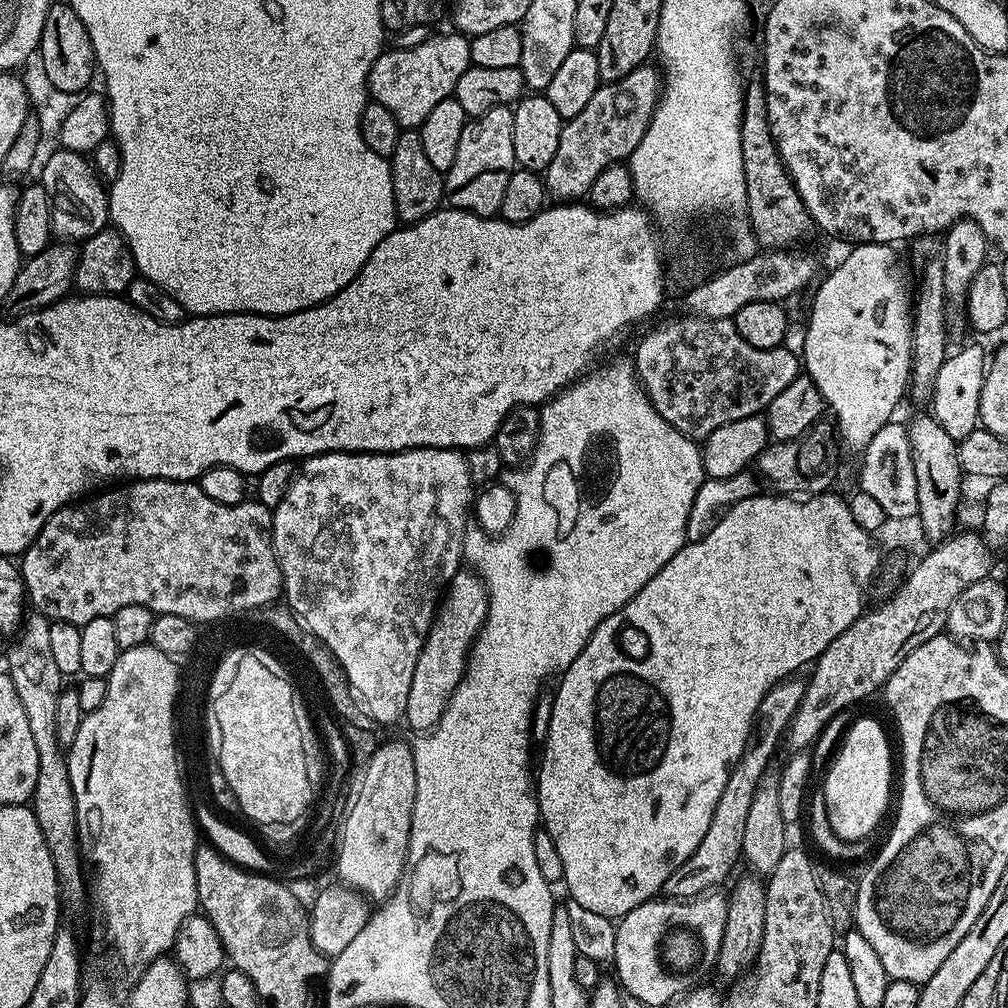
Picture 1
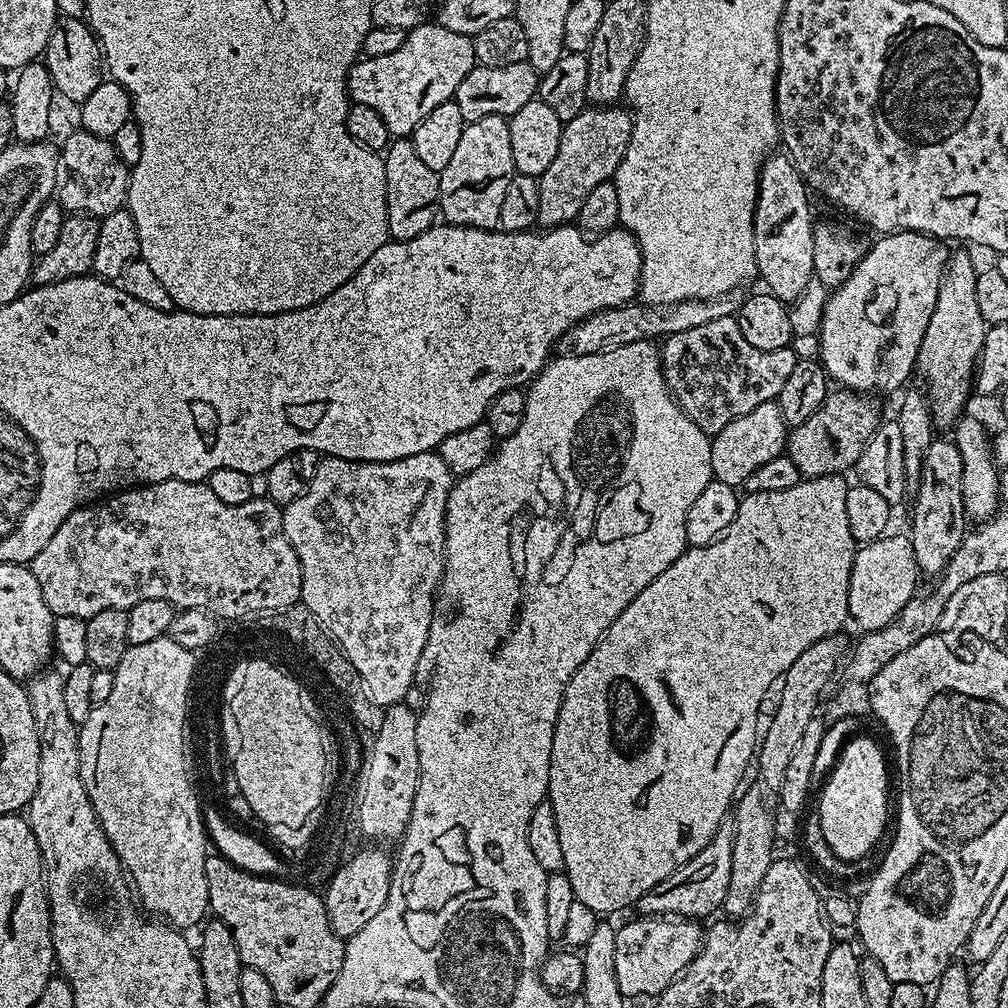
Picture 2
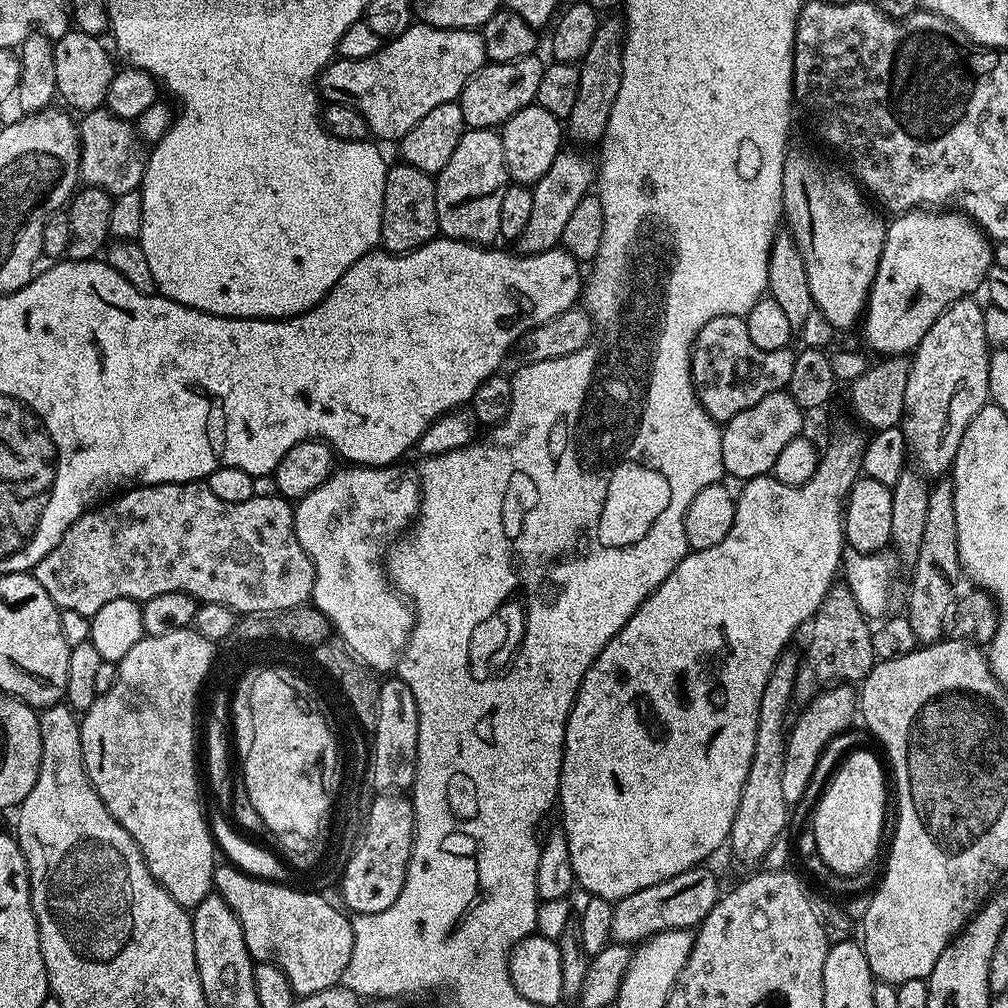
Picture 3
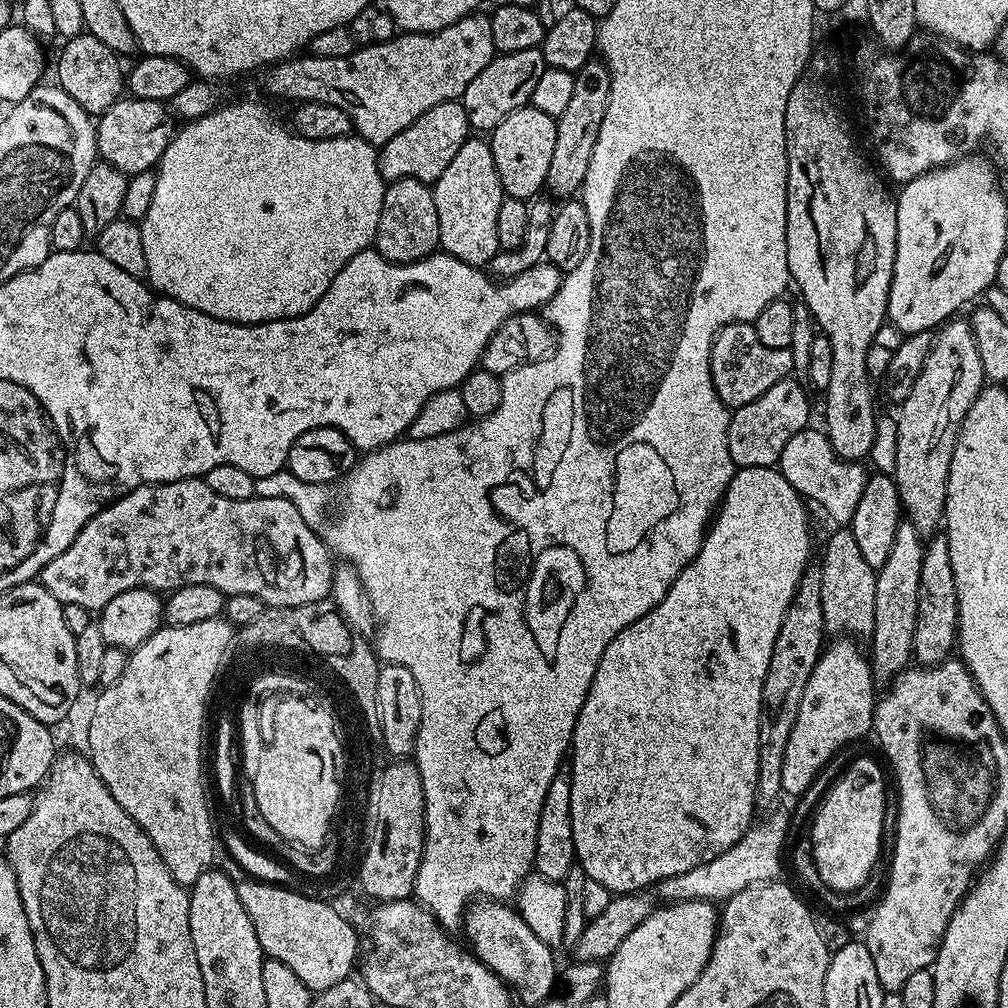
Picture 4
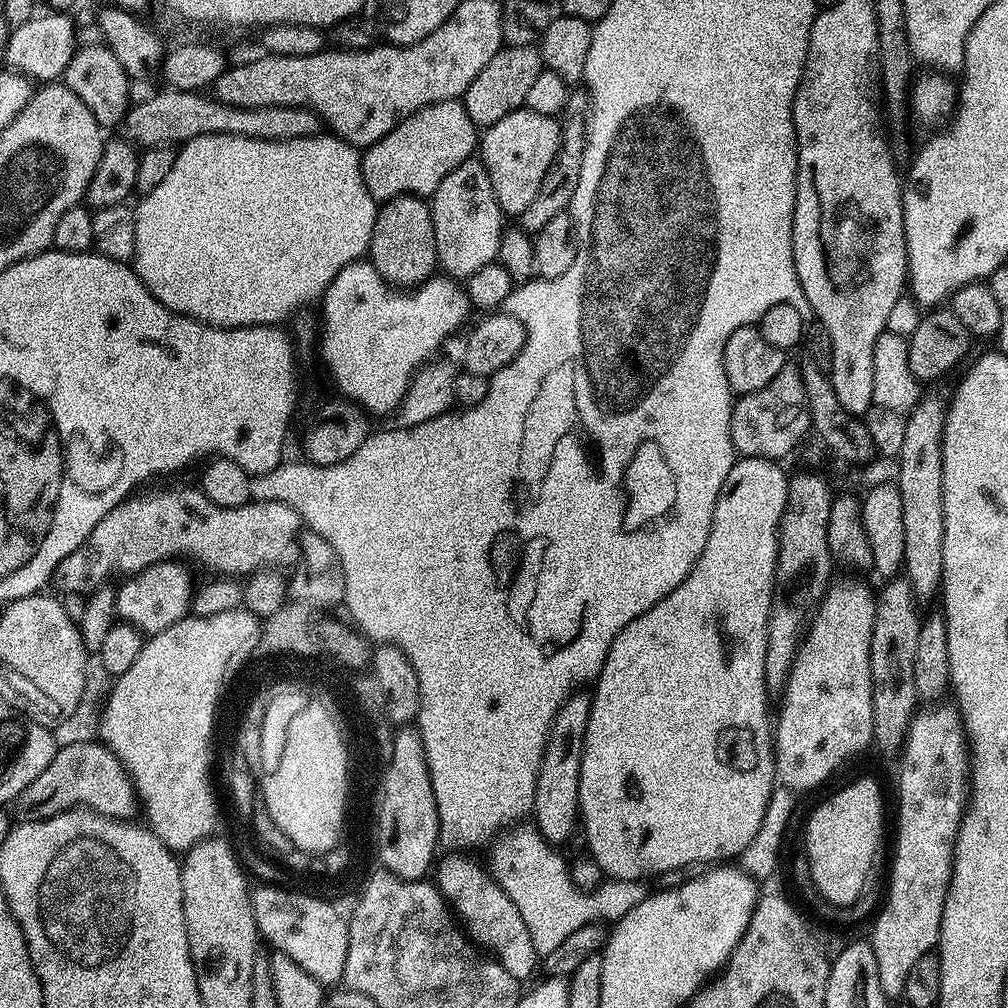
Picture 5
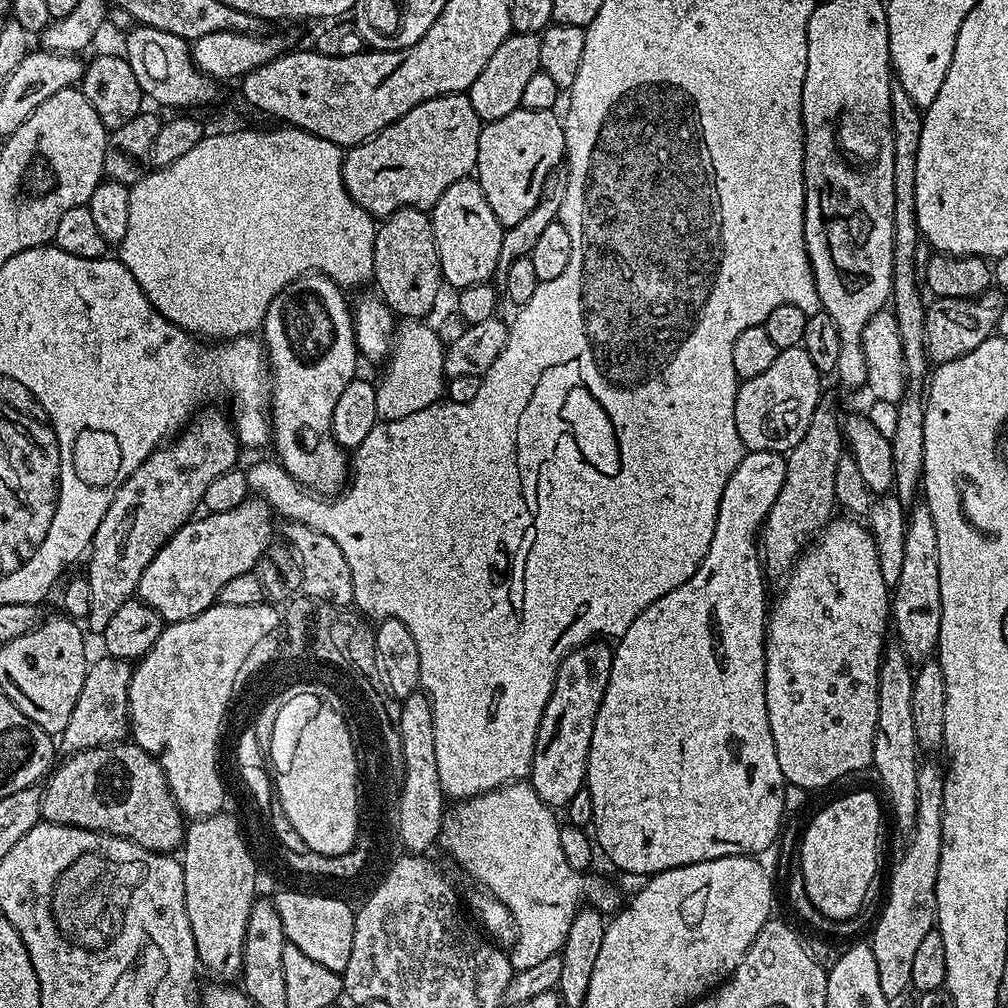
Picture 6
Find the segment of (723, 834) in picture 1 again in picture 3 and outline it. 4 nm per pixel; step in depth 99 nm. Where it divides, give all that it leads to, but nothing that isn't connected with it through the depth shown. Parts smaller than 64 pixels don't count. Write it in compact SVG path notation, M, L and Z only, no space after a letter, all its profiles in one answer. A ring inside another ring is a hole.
M708 866L691 868L666 882L658 882L658 886L646 886L646 890L638 890L638 894L626 894L626 898L614 904L612 940L625 946L636 946L671 928L695 929L706 914L714 910L721 895L722 887Z

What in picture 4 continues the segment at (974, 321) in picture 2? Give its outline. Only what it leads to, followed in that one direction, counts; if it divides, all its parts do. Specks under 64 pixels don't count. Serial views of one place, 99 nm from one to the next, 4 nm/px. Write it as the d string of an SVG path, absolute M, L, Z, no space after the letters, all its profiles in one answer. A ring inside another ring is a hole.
M953 318L947 321L935 333L930 354L924 360L922 370L912 384L910 394L899 405L900 416L895 417L898 426L898 462L894 479L900 495L900 506L907 523L913 524L924 538L931 537L939 529L936 527L941 527L948 493L950 462L954 458L956 442L960 439L960 427L970 406L974 406L974 398L978 398L980 389L986 384L982 358L974 342L972 325L967 319L960 319Z

